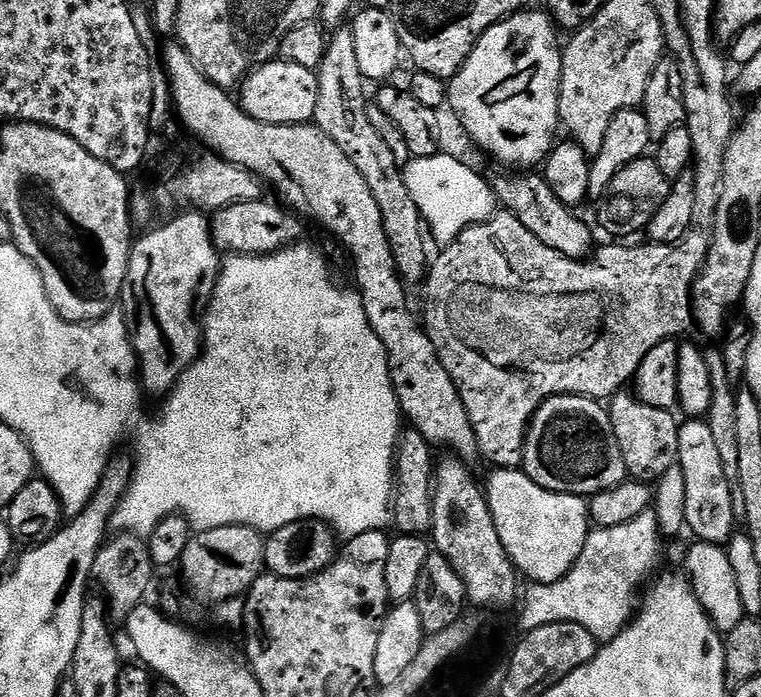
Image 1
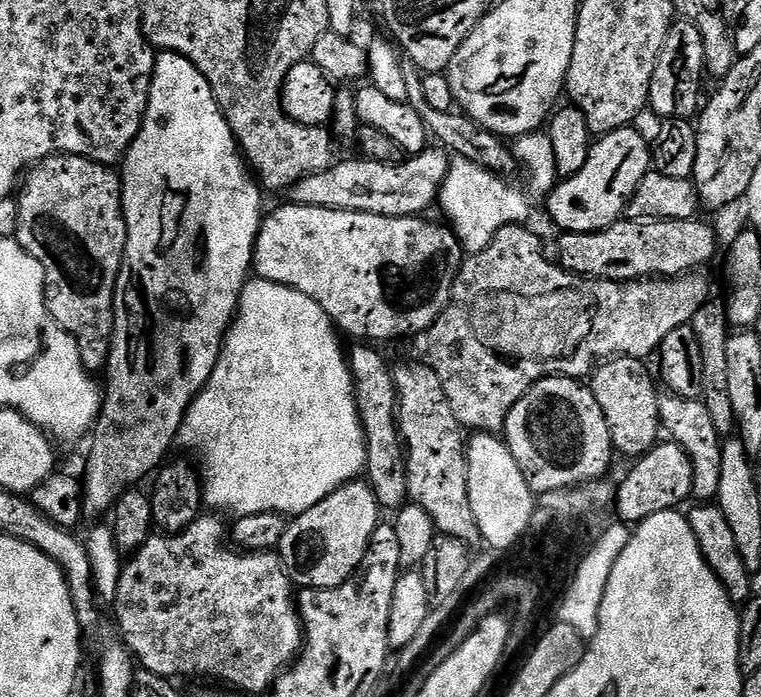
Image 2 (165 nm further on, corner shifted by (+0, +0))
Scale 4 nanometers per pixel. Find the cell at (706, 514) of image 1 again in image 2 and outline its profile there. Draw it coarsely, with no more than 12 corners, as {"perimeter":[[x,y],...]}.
{"perimeter":[[665,395],[660,423],[694,470],[692,496],[715,501],[724,446],[703,399]]}

